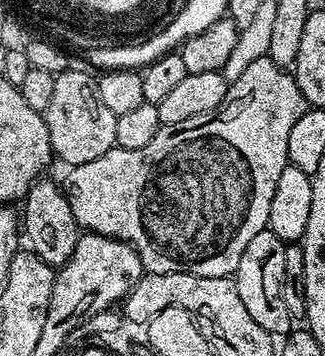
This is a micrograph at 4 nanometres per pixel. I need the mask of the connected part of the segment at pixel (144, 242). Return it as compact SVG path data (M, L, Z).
M268 56L259 60L251 60L247 64L243 76L239 80L229 83L227 96L223 96L223 104L220 112L204 114L203 116L191 116L191 120L183 120L180 124L161 126L159 132L143 148L131 148L130 150L109 150L99 160L91 160L91 164L79 164L68 171L71 189L71 201L73 214L77 218L77 225L82 231L91 234L102 234L108 238L117 238L121 242L128 242L136 250L145 274L166 274L167 272L183 272L194 274L204 278L228 278L236 275L239 268L239 260L243 260L243 252L247 244L251 244L251 236L266 229L269 224L271 212L271 196L275 196L275 184L283 173L283 168L289 165L287 156L287 135L295 125L295 120L307 108L305 97L299 92L297 79L286 67L275 64Z

